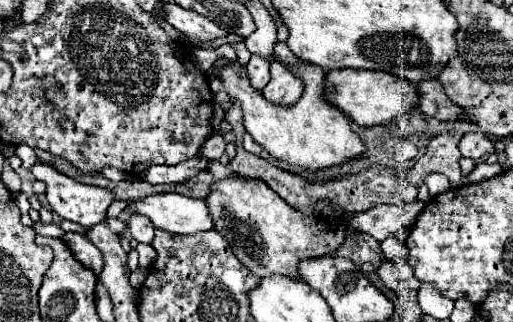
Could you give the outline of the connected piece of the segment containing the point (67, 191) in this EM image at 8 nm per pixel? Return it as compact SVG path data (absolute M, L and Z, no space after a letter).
M38 163L32 167L32 175L46 183L46 195L48 195L48 203L52 207L52 211L56 215L60 215L62 219L68 219L68 221L74 221L82 227L94 227L98 225L100 221L106 219L106 211L110 207L110 203L114 201L114 195L108 191L108 189L102 189L102 187L94 187L94 185L82 185L62 173L58 173L56 169L44 165L44 163Z

